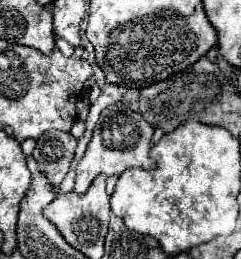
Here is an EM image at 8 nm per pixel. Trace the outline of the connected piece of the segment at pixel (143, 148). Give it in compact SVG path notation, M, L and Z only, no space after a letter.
M118 103L118 105L102 111L102 119L98 119L98 127L94 127L94 137L92 137L82 161L78 163L74 193L78 193L78 195L86 193L90 183L100 173L110 177L110 175L120 175L120 173L124 173L126 169L132 169L132 167L154 169L156 163L148 157L152 133L154 133L154 129L128 105Z

